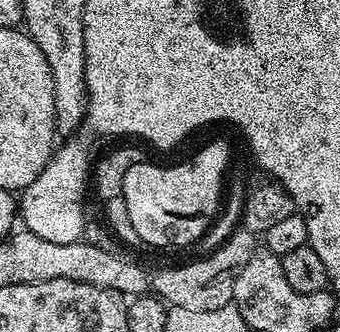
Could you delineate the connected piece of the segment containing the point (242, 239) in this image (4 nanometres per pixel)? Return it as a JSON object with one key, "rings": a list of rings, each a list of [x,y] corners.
{"rings":[[[237,228],[210,258],[197,258],[186,266],[165,266],[162,270],[152,271],[152,293],[170,307],[188,308],[190,312],[211,312],[215,308],[223,308],[232,303],[235,280],[258,249],[258,235]]]}

